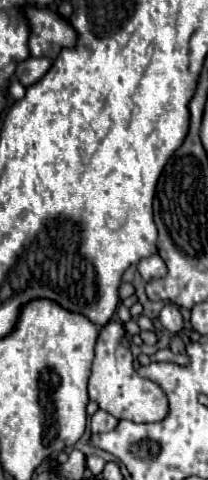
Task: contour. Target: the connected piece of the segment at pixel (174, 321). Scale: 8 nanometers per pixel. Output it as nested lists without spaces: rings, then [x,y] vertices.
[[[167,303],[161,313],[159,313],[159,321],[163,323],[165,329],[169,329],[171,333],[179,333],[183,327],[183,317],[179,313],[179,307],[173,303]]]

